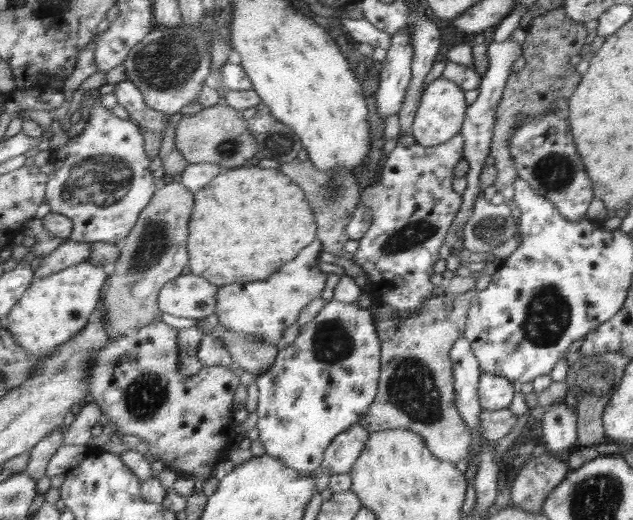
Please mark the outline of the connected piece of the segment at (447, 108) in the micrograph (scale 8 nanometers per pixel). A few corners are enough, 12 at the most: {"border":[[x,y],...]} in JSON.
{"border":[[440,77],[423,89],[410,134],[420,145],[460,135],[462,88]]}

